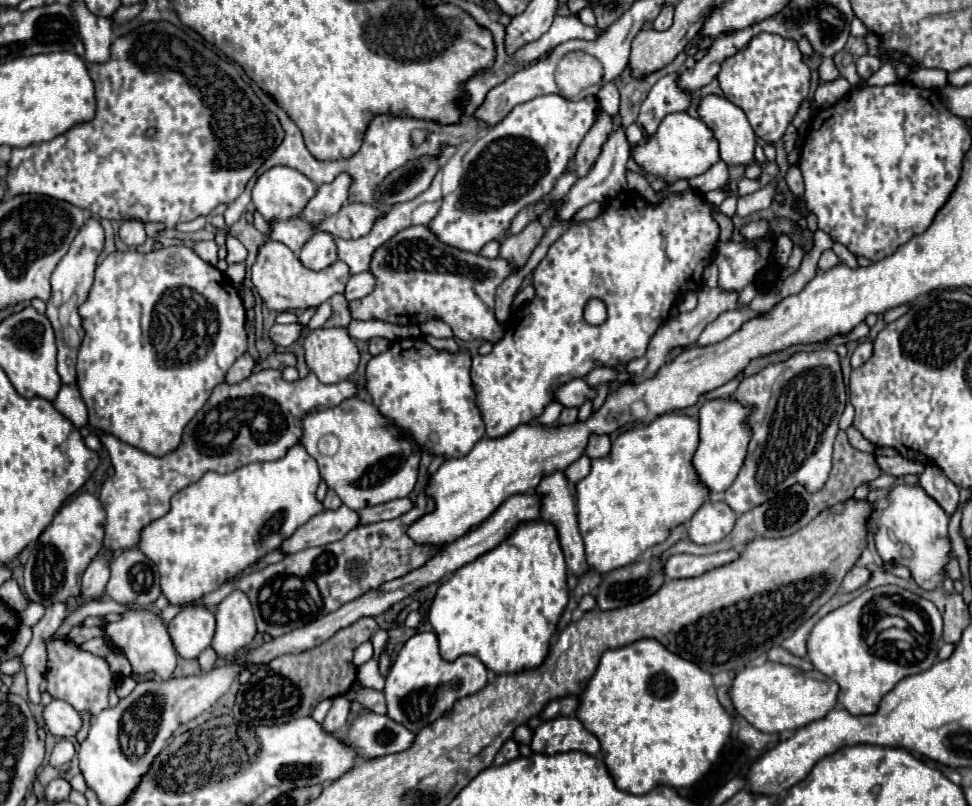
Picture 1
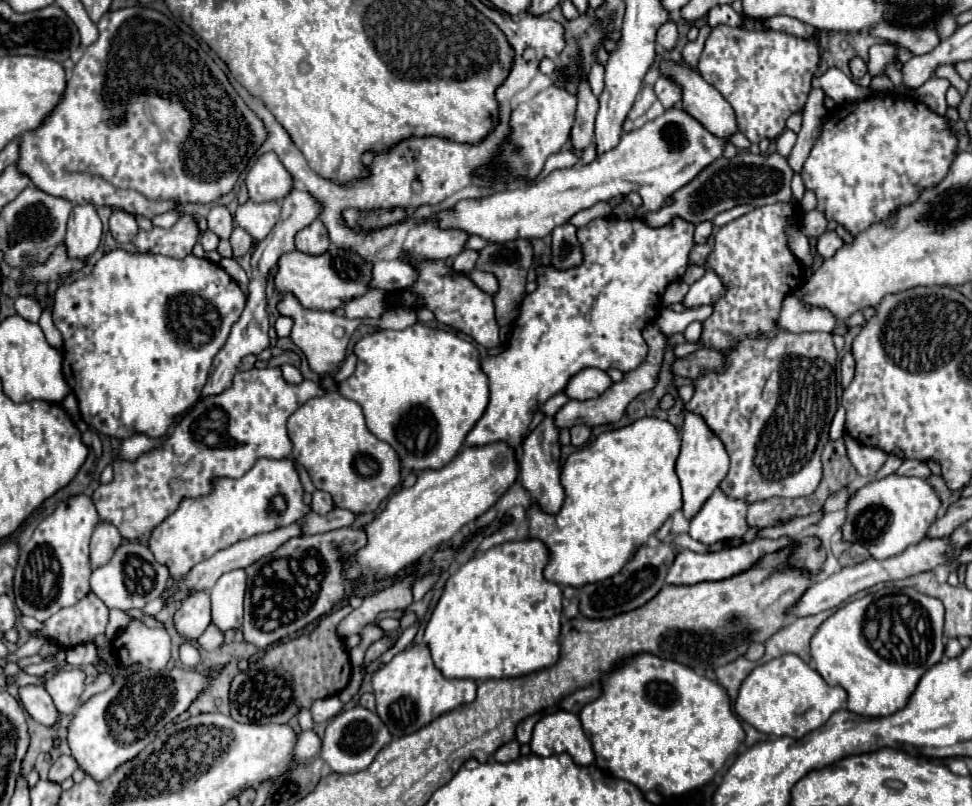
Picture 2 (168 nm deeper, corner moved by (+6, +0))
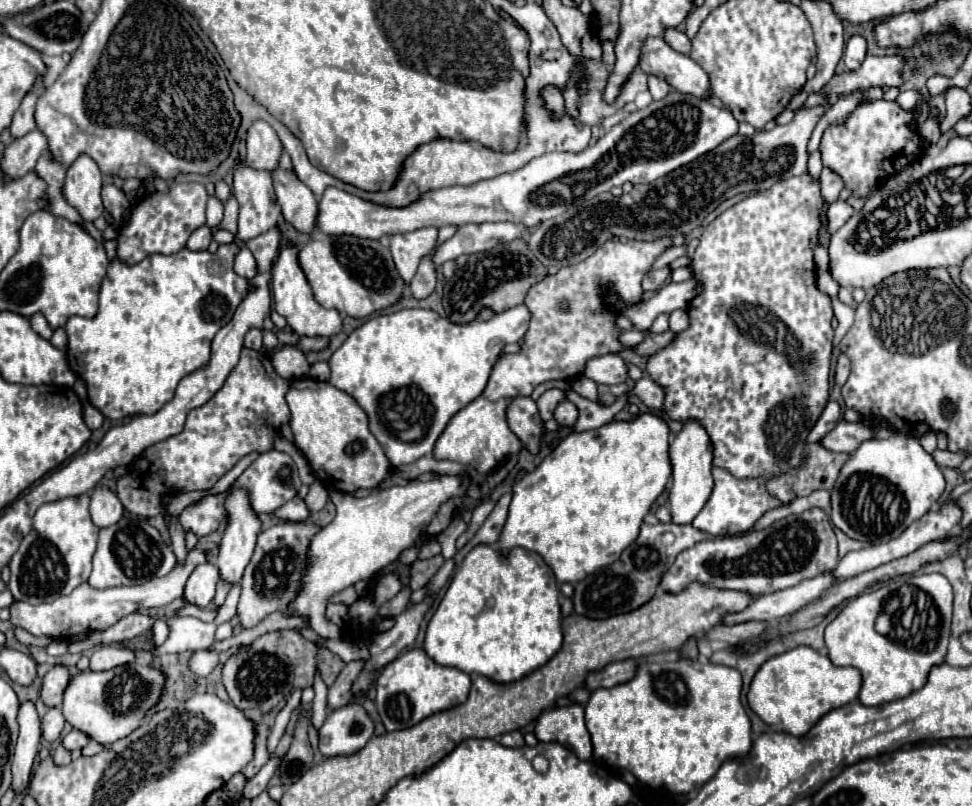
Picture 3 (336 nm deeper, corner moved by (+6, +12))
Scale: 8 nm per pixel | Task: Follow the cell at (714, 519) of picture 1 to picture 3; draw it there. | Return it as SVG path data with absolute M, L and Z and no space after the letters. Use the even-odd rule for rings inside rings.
M712 468L712 476L714 476L714 490L710 494L710 500L706 502L706 506L700 510L700 514L694 518L692 526L712 534L712 536L736 536L740 532L748 532L754 528L754 524L758 522L758 518L762 518L768 510L778 508L778 506L786 506L784 502L780 502L778 498L774 498L768 490L766 490L766 478L734 478L728 470L722 468Z

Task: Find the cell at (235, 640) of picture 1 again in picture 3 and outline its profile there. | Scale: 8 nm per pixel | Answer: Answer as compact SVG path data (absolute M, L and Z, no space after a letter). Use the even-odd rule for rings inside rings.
M232 488L226 496L226 516L228 516L228 524L224 528L224 536L220 542L220 552L216 556L216 566L220 570L220 578L228 580L232 584L236 584L238 580L242 580L244 568L252 558L254 546L256 546L256 538L258 532L262 528L262 522L258 518L258 514L254 514L254 508L250 506L250 494L246 488Z

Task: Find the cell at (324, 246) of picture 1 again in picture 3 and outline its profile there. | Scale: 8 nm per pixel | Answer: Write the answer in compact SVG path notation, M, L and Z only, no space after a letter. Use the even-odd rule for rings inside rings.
M276 168L272 172L272 180L274 194L278 198L286 222L290 222L298 232L316 230L314 222L318 214L318 202L312 190L304 182L300 182L300 178L292 170Z

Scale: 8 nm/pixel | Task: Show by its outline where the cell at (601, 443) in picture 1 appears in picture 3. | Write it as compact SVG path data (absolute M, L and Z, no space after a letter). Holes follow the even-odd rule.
M564 398L554 410L554 420L564 428L572 426L576 422L576 418L578 418L578 408L568 398Z

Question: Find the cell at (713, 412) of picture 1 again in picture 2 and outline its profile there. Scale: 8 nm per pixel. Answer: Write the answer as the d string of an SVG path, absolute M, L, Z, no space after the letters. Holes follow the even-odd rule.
M686 412L682 426L682 450L676 460L676 474L680 478L682 498L684 498L682 512L686 518L692 518L702 508L706 498L710 498L710 494L720 486L722 478L726 478L728 468L730 468L730 456L726 454L722 440L706 426L706 422L702 422L700 414Z

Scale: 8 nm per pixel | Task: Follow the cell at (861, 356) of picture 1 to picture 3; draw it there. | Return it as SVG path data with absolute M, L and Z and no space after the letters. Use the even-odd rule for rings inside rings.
M840 354L840 356L838 356L838 362L836 362L836 376L834 376L836 384L838 384L838 386L844 386L848 374L850 374L850 360L848 360L846 354Z

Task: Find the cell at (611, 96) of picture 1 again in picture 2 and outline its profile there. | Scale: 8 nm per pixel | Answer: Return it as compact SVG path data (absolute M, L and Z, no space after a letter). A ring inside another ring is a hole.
M594 64L594 66L590 68L588 82L590 82L592 94L594 94L594 96L600 96L600 94L602 94L602 90L604 90L604 66Z

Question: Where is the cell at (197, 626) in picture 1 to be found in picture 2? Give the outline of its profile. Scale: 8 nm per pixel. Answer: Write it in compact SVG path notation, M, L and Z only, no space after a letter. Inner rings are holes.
M194 592L190 598L186 598L174 614L174 626L184 640L196 642L202 632L210 626L208 592Z

